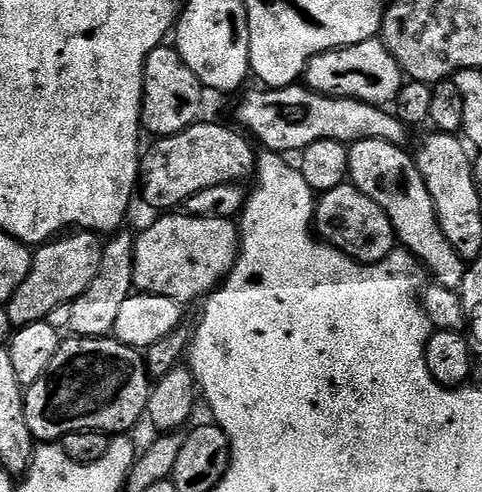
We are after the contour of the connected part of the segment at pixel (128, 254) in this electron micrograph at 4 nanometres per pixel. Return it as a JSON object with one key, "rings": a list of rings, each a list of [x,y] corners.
{"rings":[[[116,232],[104,242],[102,260],[98,263],[98,273],[94,281],[82,296],[72,302],[70,308],[70,324],[68,330],[78,338],[107,338],[113,333],[118,324],[118,315],[122,304],[134,293],[134,248],[136,239],[130,233]]]}

